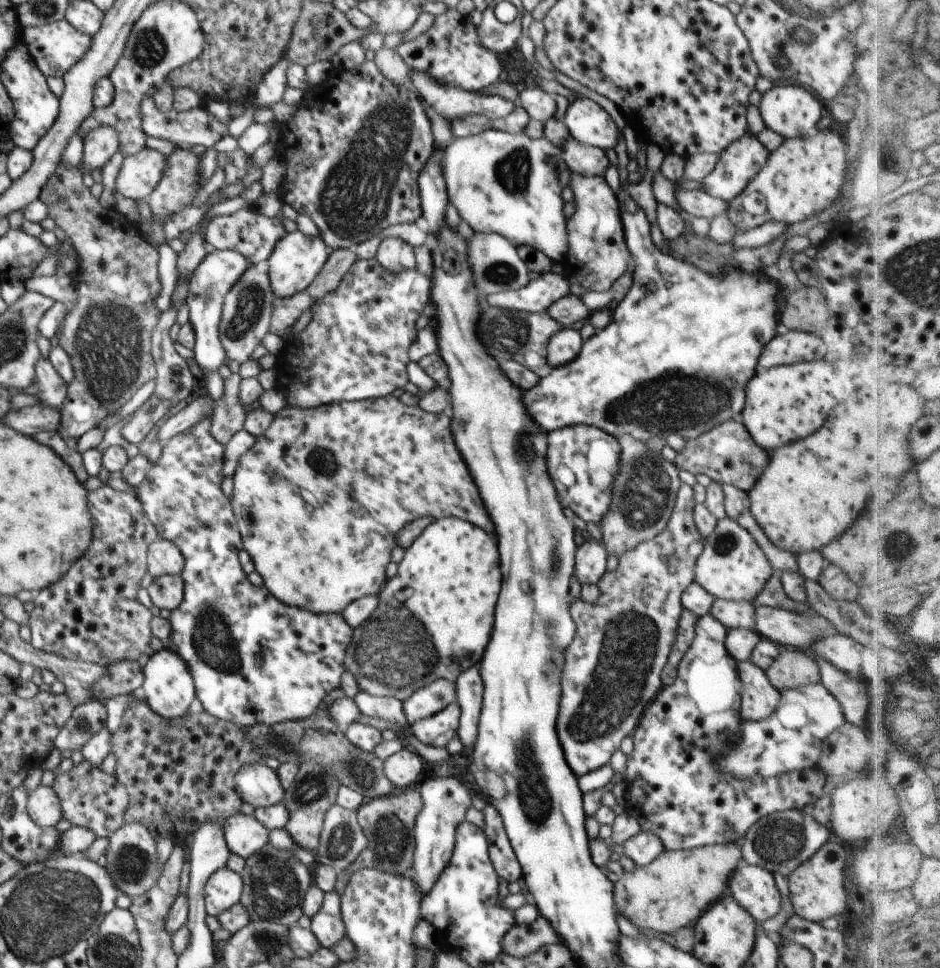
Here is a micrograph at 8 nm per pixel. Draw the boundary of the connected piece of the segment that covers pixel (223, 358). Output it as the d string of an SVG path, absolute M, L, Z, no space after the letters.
M210 249L189 278L185 303L189 308L189 323L195 332L194 356L205 377L207 372L218 371L220 366L229 361L219 337L224 299L237 280L242 278L249 266L252 266L252 264L249 264L249 260L238 251Z

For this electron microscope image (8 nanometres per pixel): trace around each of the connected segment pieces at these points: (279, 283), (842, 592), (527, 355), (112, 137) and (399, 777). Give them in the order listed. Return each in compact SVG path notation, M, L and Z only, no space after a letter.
M303 232L286 233L275 245L272 254L267 258L271 289L276 297L286 298L306 291L327 261L325 242L318 237L306 236Z
M826 563L818 582L836 600L856 601L859 597L860 586L853 583L848 574L832 563Z
M482 299L482 316L478 324L477 335L484 343L487 351L500 363L513 360L535 372L539 377L545 377L553 369L547 361L547 346L549 340L564 327L554 320L547 312L529 313L490 308L486 299Z
M107 126L92 129L83 140L83 157L79 168L85 173L101 170L118 150L120 143L116 130Z
M405 746L384 761L384 774L397 790L416 787L423 778L424 764L418 750Z

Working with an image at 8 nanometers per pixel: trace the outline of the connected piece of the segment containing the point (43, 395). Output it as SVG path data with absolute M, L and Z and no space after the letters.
M40 357L35 366L35 382L30 392L40 398L40 404L59 409L67 395L65 382L48 359Z

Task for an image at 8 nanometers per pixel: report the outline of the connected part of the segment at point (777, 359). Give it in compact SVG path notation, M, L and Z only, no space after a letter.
M795 331L777 334L761 352L758 368L771 369L802 361L824 360L827 346L818 334Z

